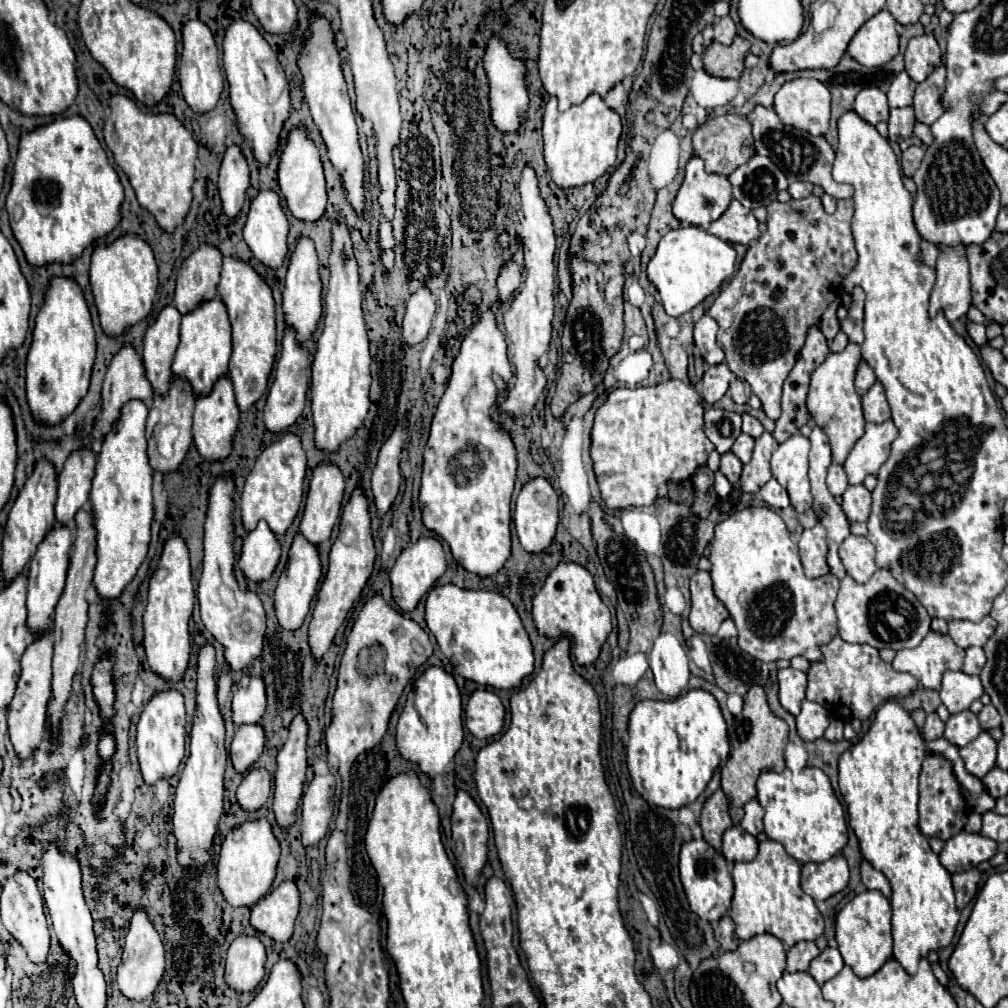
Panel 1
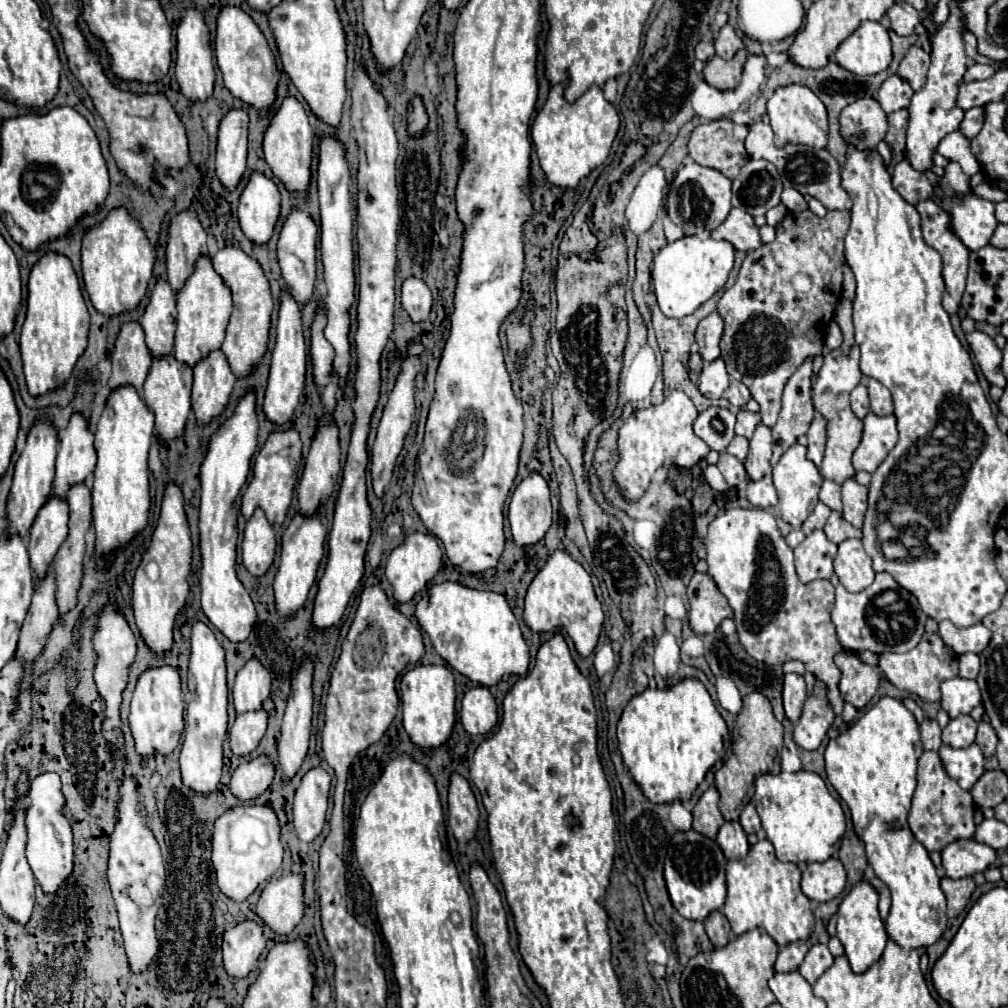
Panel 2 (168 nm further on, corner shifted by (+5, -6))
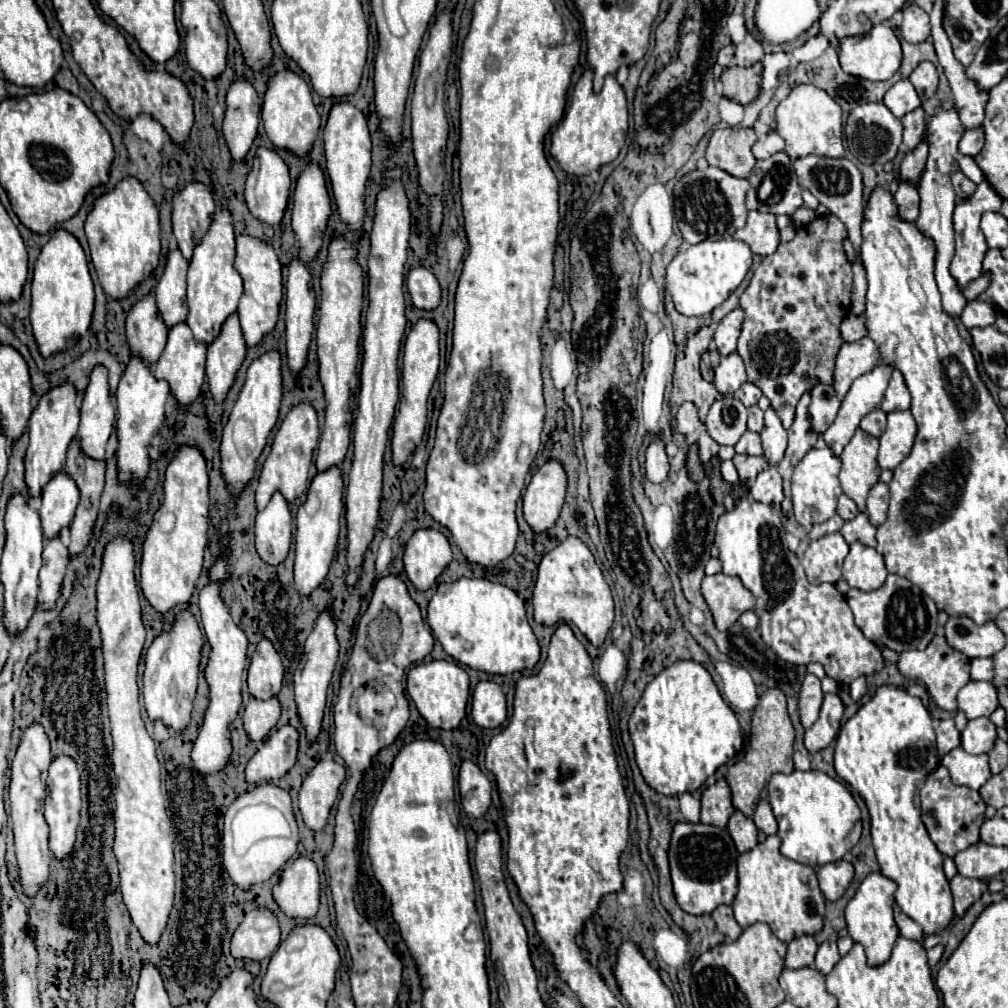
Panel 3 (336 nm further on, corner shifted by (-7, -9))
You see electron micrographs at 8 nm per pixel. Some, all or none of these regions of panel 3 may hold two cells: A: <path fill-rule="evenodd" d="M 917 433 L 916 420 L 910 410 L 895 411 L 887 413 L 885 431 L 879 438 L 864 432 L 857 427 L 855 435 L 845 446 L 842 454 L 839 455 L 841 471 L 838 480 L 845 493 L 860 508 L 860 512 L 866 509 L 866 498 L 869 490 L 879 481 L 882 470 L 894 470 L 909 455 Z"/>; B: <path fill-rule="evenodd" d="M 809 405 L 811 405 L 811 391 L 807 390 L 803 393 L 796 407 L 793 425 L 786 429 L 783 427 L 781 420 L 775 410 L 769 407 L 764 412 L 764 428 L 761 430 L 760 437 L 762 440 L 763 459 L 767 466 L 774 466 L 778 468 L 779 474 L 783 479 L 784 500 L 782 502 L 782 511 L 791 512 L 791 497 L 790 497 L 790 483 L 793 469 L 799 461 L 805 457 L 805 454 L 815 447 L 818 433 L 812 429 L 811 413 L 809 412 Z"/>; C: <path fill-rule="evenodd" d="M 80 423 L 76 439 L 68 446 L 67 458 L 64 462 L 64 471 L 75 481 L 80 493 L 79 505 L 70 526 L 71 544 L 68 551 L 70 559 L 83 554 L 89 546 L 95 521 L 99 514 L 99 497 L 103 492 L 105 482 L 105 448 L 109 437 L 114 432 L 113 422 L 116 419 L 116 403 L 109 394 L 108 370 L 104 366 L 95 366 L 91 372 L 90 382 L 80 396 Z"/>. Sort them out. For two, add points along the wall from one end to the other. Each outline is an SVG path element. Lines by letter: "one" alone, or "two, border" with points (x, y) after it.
A: two, border (878, 438), (876, 463), (881, 470)
B: two, border (788, 429), (787, 445), (784, 449), (783, 457), (777, 466)
C: two, border (75, 440), (77, 446), (84, 453), (91, 458), (103, 461)

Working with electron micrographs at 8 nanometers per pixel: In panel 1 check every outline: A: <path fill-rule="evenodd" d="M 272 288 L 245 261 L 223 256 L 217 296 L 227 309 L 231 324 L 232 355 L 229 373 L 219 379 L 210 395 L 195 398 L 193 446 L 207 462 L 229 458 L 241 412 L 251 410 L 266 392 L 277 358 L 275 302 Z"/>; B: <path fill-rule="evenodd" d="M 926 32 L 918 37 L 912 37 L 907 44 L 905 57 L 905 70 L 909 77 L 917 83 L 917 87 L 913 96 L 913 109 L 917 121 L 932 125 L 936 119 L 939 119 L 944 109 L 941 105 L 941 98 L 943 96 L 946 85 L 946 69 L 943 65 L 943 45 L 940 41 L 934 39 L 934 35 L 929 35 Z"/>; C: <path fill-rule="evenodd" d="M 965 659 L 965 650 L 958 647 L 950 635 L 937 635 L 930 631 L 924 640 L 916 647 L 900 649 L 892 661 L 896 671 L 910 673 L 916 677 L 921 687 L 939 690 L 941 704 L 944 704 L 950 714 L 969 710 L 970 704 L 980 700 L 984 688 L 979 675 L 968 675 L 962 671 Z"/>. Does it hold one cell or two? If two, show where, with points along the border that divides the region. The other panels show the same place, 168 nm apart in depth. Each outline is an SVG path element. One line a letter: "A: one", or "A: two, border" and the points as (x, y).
A: two, border (227, 376), (231, 381), (235, 404), (240, 412)
B: two, border (942, 65), (940, 64), (923, 80), (917, 83)
C: two, border (961, 670), (947, 670), (942, 675), (939, 690)

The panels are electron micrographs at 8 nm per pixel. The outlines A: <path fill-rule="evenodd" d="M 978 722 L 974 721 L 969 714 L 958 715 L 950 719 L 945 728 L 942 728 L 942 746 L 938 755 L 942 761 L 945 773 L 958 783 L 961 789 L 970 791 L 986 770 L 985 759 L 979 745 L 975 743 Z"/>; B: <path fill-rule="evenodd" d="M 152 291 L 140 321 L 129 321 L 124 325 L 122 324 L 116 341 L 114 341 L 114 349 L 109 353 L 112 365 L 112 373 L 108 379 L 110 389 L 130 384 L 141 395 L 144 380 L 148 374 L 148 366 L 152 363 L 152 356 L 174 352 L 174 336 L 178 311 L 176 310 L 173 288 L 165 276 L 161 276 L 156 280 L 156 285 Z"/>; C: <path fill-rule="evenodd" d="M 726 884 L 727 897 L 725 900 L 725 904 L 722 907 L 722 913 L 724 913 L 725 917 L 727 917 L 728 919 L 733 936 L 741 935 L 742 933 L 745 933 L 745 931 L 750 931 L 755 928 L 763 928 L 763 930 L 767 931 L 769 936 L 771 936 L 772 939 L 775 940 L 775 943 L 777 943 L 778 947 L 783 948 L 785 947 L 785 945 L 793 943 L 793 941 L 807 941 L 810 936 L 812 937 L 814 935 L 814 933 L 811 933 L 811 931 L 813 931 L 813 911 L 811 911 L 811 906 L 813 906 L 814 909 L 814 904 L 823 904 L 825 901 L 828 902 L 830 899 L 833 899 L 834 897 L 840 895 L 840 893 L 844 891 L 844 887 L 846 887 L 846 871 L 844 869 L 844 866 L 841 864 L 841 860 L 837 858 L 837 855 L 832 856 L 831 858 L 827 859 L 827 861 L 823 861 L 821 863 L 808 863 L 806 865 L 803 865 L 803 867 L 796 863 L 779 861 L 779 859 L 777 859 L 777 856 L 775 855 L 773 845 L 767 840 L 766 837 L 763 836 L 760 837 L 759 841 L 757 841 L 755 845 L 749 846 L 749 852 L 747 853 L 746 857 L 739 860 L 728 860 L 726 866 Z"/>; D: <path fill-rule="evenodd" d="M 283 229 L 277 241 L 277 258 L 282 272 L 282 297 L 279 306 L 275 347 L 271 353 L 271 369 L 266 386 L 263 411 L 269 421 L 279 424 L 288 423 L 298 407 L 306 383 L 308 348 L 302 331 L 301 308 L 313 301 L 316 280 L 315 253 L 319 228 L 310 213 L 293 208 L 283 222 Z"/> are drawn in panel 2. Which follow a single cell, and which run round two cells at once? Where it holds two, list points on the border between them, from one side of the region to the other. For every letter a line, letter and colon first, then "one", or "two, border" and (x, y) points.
A: two, border (974, 742), (964, 747), (951, 747), (944, 743), (942, 744)
B: two, border (140, 321), (144, 332), (144, 341), (152, 355)
C: two, border (801, 867), (800, 889), (814, 903)
D: two, border (283, 287), (285, 286), (289, 289), (294, 299), (301, 306)

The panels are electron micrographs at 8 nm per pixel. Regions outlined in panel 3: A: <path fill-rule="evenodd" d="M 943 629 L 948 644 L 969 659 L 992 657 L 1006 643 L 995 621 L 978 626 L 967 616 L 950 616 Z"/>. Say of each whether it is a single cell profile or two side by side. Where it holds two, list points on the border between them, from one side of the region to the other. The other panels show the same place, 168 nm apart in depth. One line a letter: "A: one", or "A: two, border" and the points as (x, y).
A: one

